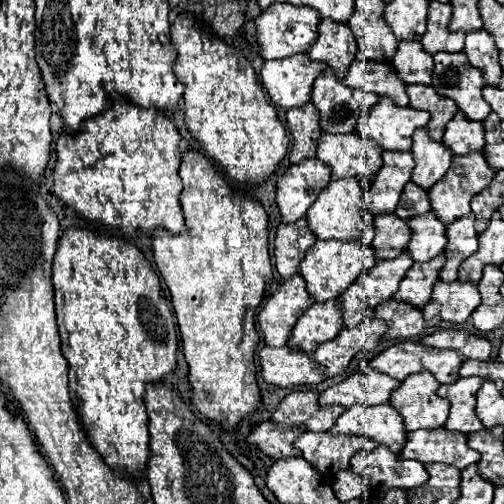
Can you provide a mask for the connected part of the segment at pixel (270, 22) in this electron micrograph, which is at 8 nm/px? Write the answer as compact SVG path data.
M271 4L267 10L261 12L261 16L255 20L257 24L257 40L261 44L261 56L265 60L271 58L285 58L299 52L307 52L317 38L317 24L319 16L313 12L313 8L293 8L293 4Z

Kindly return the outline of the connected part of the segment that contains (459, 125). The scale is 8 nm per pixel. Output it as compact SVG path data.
M457 112L447 124L443 144L459 156L481 150L485 146L485 132L481 132L481 124L481 120L465 120L465 114Z

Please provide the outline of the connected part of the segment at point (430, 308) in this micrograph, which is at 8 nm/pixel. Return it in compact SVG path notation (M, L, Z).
M437 280L433 286L431 302L423 306L425 320L431 320L433 316L441 316L447 322L463 324L471 312L481 302L481 294L477 292L477 284L473 282L443 282Z

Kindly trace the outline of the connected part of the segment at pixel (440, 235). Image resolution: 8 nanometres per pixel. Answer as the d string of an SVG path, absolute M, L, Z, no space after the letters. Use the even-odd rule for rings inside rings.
M429 210L425 214L417 214L407 220L409 228L413 232L411 242L407 244L409 254L413 256L415 262L425 262L431 260L433 256L441 254L445 250L445 224L437 220L435 212Z

